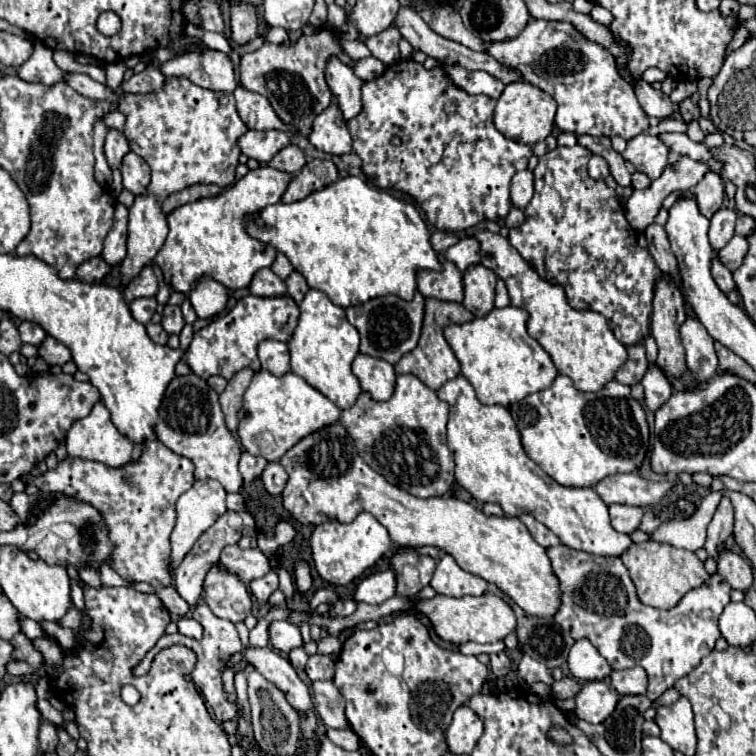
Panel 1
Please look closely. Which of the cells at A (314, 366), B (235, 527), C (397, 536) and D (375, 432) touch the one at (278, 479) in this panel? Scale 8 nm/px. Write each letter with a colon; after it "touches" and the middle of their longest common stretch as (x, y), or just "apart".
A: apart
B: apart
C: touches (287, 475)
D: apart

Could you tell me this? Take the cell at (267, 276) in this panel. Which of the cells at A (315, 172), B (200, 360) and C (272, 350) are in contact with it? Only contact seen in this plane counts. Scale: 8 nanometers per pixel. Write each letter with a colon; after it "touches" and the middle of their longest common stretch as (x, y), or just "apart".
A: apart
B: touches (267, 297)
C: apart

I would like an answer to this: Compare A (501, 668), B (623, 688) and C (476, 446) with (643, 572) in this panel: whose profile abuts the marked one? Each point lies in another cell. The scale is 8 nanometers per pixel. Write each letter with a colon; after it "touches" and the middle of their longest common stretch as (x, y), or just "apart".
A: apart
B: apart
C: touches (627, 550)

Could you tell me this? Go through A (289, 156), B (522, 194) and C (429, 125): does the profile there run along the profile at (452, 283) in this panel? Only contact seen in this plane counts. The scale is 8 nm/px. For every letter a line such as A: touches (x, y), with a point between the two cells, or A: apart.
A: apart
B: apart
C: apart

